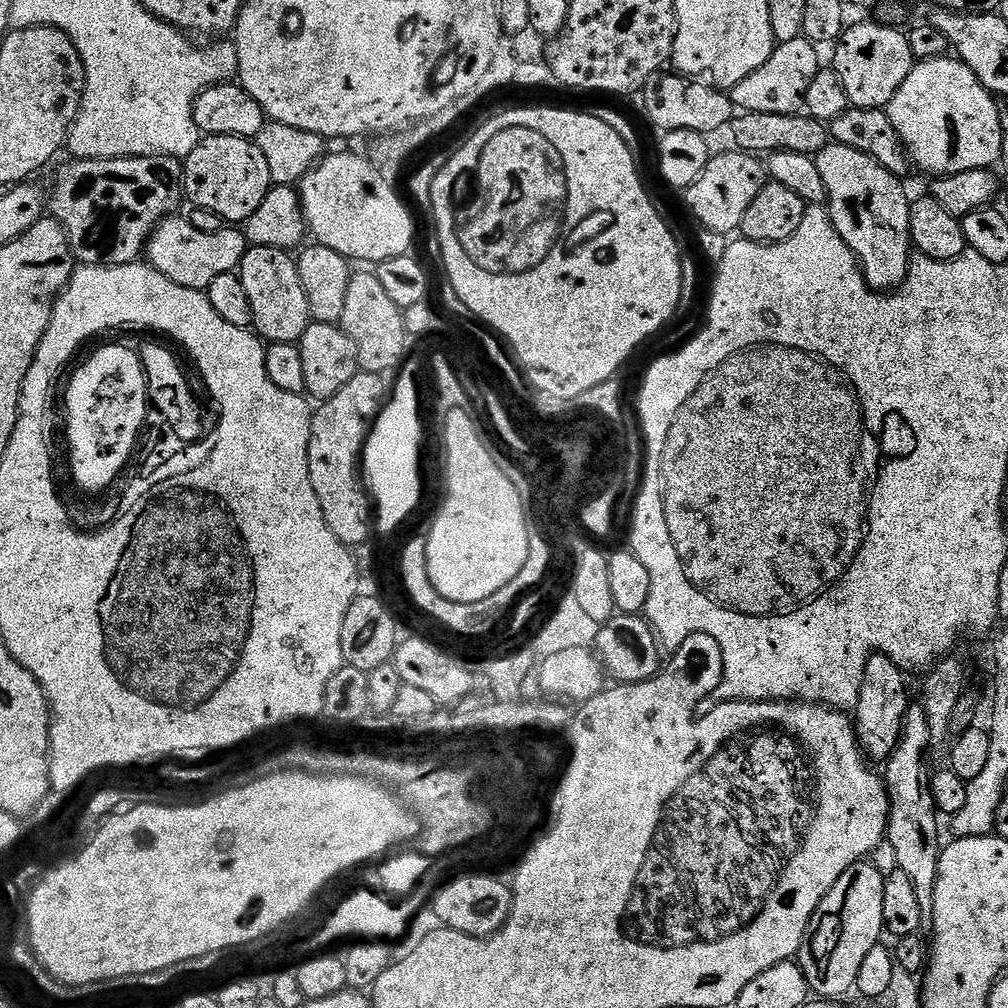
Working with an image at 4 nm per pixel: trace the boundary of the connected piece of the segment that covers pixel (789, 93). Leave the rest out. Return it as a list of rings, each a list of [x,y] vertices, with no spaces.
[[[791,40],[785,44],[777,43],[775,50],[754,70],[754,74],[746,74],[742,82],[738,82],[730,95],[733,105],[741,113],[759,112],[765,114],[794,115],[805,111],[804,103],[806,94],[810,90],[810,82],[820,73],[822,61],[818,53],[817,45],[809,40]]]

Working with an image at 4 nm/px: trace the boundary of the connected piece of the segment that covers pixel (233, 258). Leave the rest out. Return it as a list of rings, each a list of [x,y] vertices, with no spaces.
[[[173,214],[161,220],[160,225],[152,232],[146,247],[146,260],[153,268],[166,274],[166,278],[178,282],[178,286],[207,290],[214,278],[222,278],[222,274],[230,274],[239,269],[249,247],[248,237],[239,227],[226,226],[222,230],[214,230],[214,234],[205,234],[203,230],[194,230],[191,219],[184,217],[183,220],[180,214]]]

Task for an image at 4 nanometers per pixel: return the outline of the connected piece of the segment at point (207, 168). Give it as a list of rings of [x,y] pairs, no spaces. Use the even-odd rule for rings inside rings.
[[[205,135],[194,151],[183,157],[184,170],[183,195],[189,205],[197,208],[205,208],[214,214],[218,214],[225,222],[233,225],[243,225],[262,206],[268,191],[274,187],[270,178],[270,166],[266,166],[266,157],[262,150],[249,137],[246,136],[209,136]]]

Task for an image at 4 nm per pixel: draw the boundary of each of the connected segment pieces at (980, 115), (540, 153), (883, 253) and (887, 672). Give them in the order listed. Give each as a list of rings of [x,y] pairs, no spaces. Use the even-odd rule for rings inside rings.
[[[945,54],[913,63],[910,74],[906,74],[906,82],[898,86],[898,94],[894,94],[886,111],[894,130],[898,130],[904,149],[908,151],[909,161],[915,167],[917,164],[922,171],[929,172],[929,177],[953,176],[979,168],[991,169],[1000,159],[1003,140],[1001,105],[991,92],[986,91],[982,82],[978,82],[974,70],[970,70],[970,66],[963,64],[959,58]]]
[[[502,126],[478,152],[476,162],[464,170],[458,178],[460,188],[452,190],[452,198],[450,198],[450,206],[452,206],[452,238],[460,244],[460,248],[464,250],[464,254],[468,256],[468,260],[482,272],[496,276],[496,278],[514,278],[514,276],[526,276],[534,270],[538,270],[540,266],[544,268],[544,264],[548,262],[548,134],[530,128],[530,126]]]
[[[829,142],[814,156],[818,174],[822,174],[826,207],[834,222],[834,230],[850,246],[864,270],[868,287],[882,293],[895,290],[904,283],[908,262],[914,255],[910,234],[910,196],[904,193],[901,177],[890,174],[886,166],[862,154]]]
[[[873,654],[866,662],[858,702],[854,709],[854,727],[860,750],[869,761],[887,761],[888,755],[894,750],[900,737],[904,716],[910,707],[908,684],[904,679],[906,679],[904,669],[899,668],[888,656]]]

